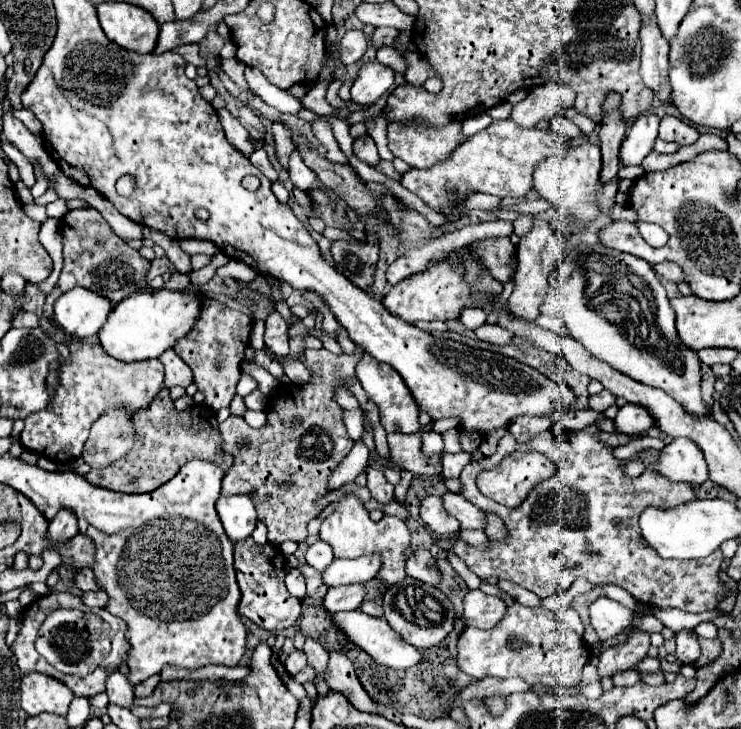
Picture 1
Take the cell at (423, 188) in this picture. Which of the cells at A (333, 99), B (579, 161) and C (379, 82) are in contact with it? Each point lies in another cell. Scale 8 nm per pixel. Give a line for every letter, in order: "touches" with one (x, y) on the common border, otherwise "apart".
A: apart
B: touches (545, 158)
C: apart

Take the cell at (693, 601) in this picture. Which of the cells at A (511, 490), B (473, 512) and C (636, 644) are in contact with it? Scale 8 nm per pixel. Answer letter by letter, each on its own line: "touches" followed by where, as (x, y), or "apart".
A: touches (532, 487)
B: touches (474, 503)
C: apart

